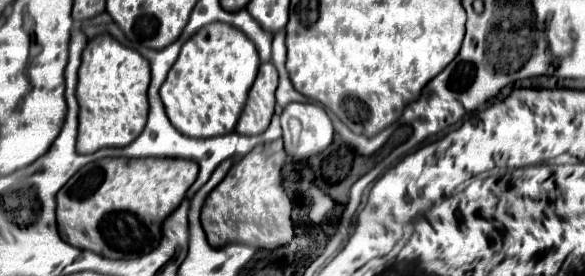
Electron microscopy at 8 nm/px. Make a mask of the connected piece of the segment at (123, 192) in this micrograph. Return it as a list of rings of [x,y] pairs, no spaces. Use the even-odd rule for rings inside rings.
[[[109,158],[109,160],[97,160],[91,162],[87,166],[83,166],[59,192],[57,192],[57,224],[59,224],[59,234],[65,242],[77,246],[77,248],[85,248],[85,250],[93,250],[95,254],[101,254],[105,258],[137,258],[141,254],[151,252],[159,240],[161,240],[161,222],[183,202],[187,188],[195,182],[199,172],[197,162],[193,160],[183,160],[183,158]]]

